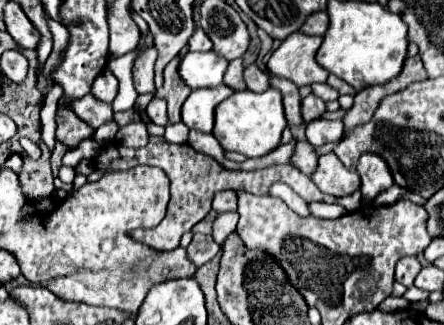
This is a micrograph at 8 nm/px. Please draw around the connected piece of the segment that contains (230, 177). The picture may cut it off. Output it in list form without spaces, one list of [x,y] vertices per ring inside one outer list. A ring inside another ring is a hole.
[[[150,136],[148,144],[142,148],[128,148],[122,142],[112,142],[108,146],[102,146],[98,158],[96,158],[96,170],[110,174],[110,172],[124,172],[130,170],[138,164],[148,164],[148,166],[158,166],[166,172],[170,178],[170,202],[168,202],[168,212],[164,222],[160,222],[154,230],[134,230],[130,232],[130,238],[136,242],[142,242],[154,250],[176,250],[180,244],[182,234],[190,232],[194,224],[198,224],[212,206],[212,196],[220,190],[244,190],[250,194],[266,194],[268,186],[272,182],[286,182],[296,194],[300,194],[306,202],[336,202],[334,196],[322,194],[312,180],[308,180],[296,166],[292,164],[282,164],[282,166],[270,166],[264,170],[228,170],[224,168],[216,158],[194,152],[190,144],[172,144],[166,142],[164,136]]]

